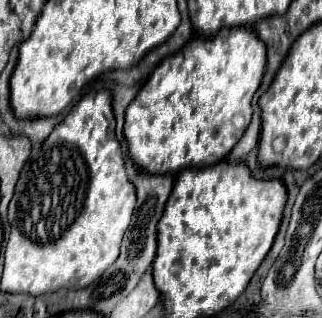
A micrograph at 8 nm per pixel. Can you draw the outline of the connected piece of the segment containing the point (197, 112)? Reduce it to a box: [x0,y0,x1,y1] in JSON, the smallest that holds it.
[123,26,265,174]

